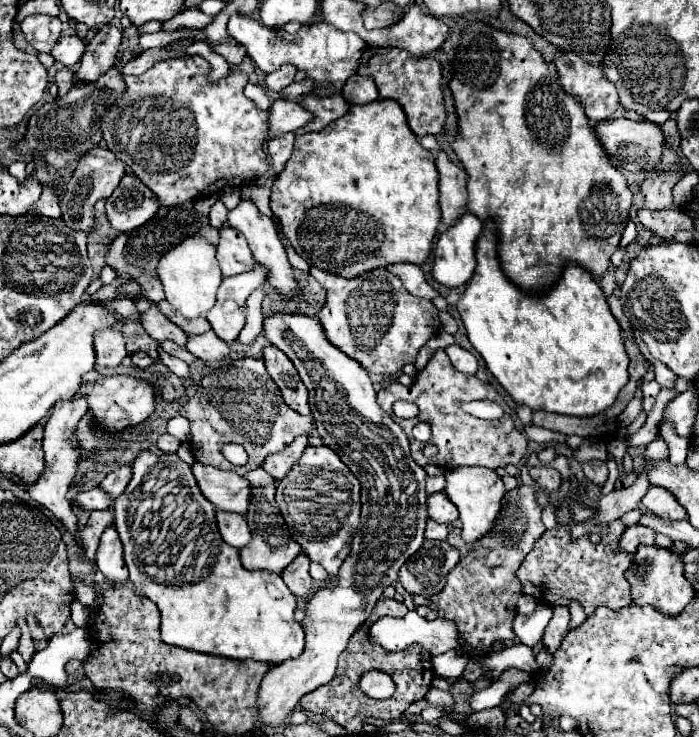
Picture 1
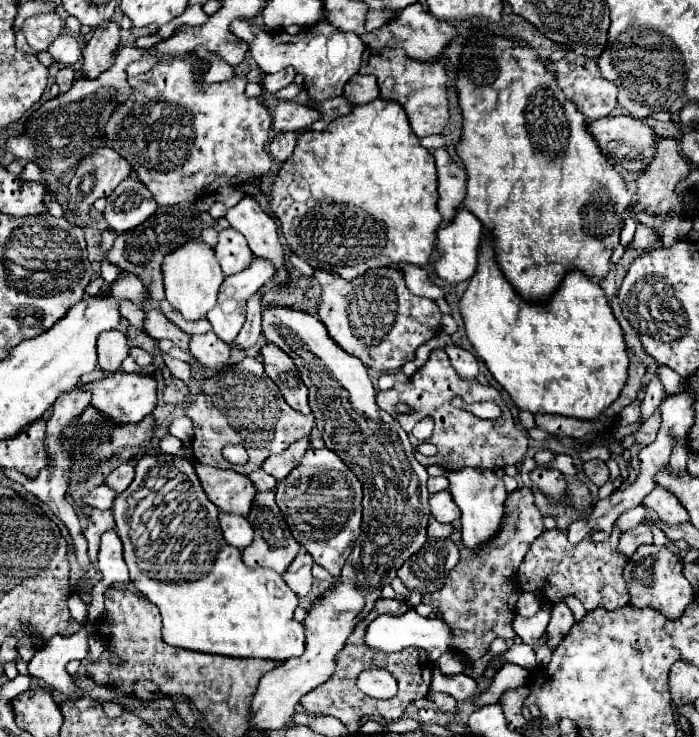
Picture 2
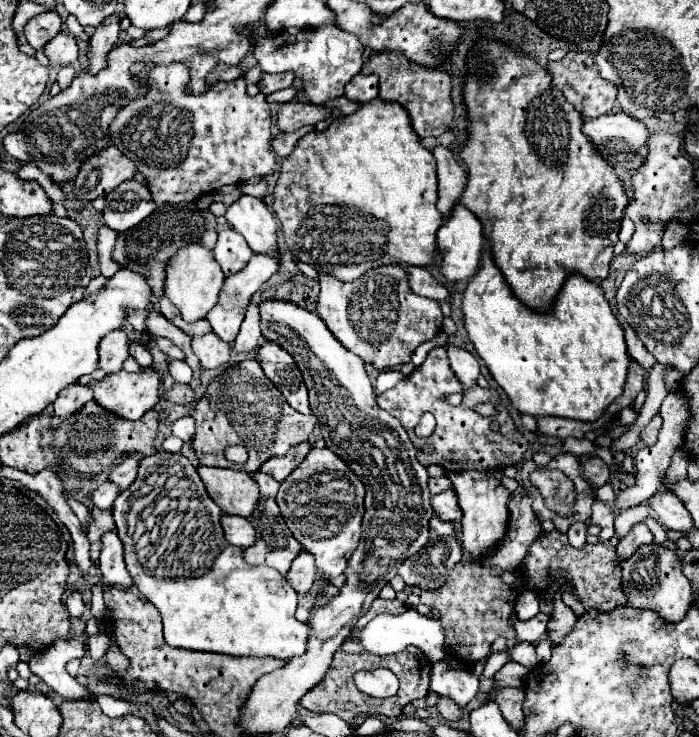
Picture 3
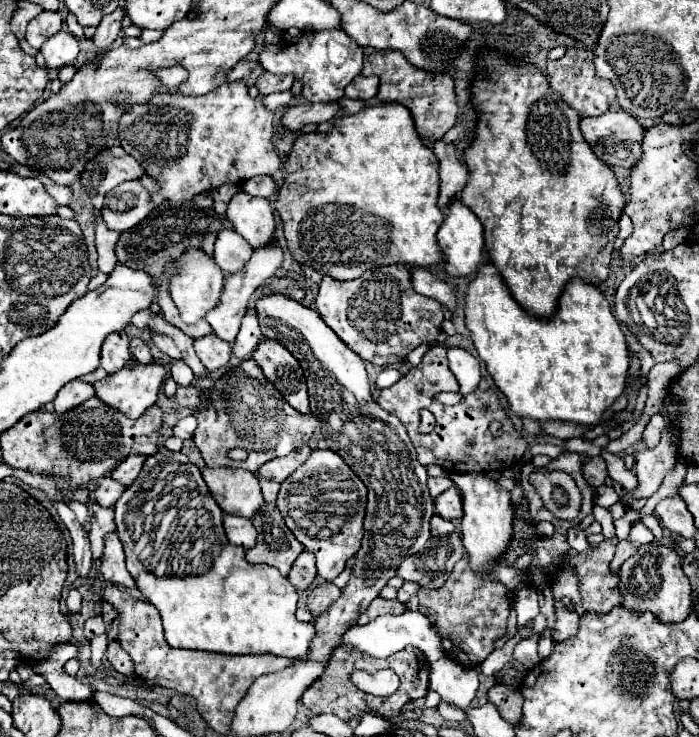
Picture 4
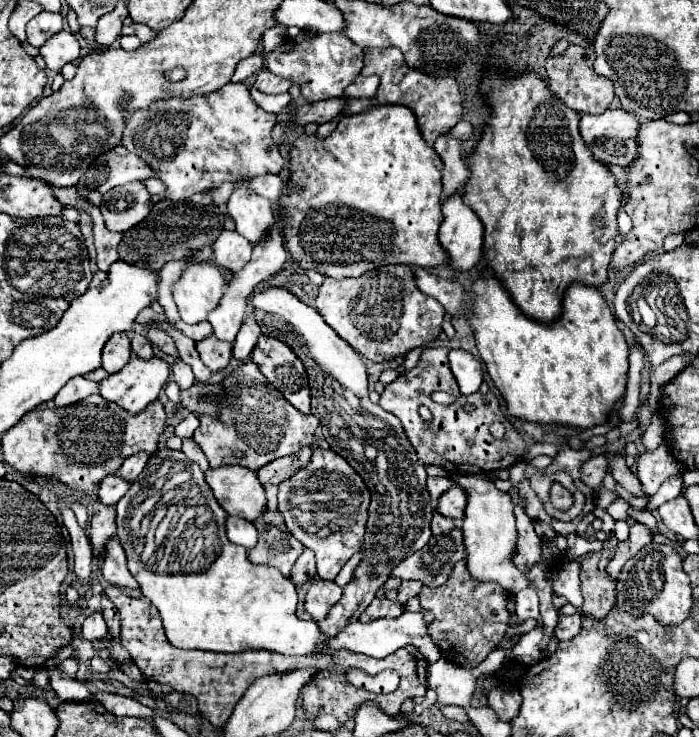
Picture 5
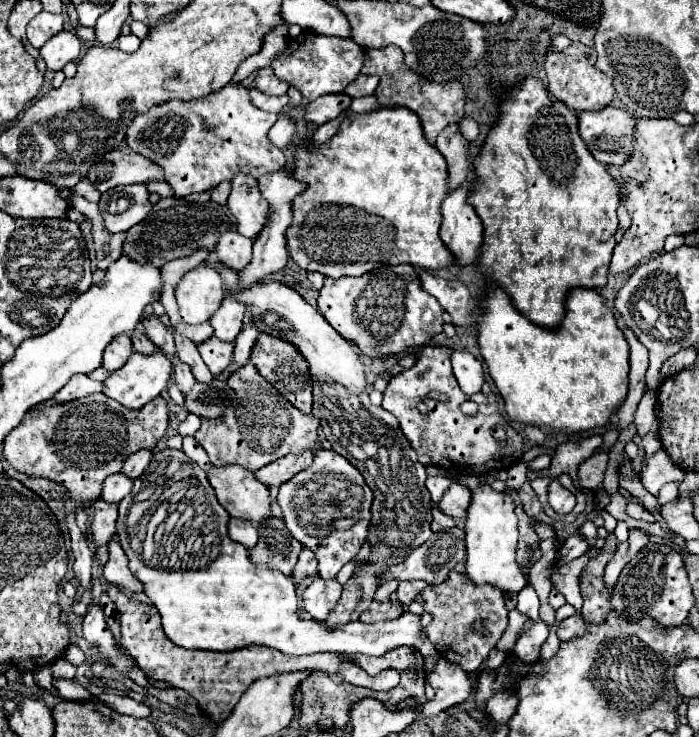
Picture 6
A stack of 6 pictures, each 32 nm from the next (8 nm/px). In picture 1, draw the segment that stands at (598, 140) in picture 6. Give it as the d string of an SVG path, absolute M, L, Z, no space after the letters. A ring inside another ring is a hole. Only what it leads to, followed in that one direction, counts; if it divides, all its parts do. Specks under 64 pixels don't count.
M616 118L594 124L594 132L602 144L602 148L610 154L612 160L622 160L622 168L630 172L650 172L660 160L660 148L664 144L664 136L658 126L640 120Z

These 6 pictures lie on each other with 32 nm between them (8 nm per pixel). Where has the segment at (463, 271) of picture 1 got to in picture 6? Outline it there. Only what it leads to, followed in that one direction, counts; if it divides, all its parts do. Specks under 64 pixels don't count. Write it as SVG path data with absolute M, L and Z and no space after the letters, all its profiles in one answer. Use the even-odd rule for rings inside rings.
M466 180L460 188L448 192L442 202L440 238L448 248L452 248L460 266L472 264L482 244L482 222L478 220L476 210L468 204L470 192L472 180Z

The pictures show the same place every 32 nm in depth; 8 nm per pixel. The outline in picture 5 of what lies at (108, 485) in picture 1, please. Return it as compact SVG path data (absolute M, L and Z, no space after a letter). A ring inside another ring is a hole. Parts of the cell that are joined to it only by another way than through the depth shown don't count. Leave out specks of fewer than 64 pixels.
M138 452L138 454L128 456L116 474L118 474L120 478L124 478L124 480L134 482L134 480L140 476L140 472L144 470L144 466L146 466L148 458L150 458L150 454L148 454L148 452Z

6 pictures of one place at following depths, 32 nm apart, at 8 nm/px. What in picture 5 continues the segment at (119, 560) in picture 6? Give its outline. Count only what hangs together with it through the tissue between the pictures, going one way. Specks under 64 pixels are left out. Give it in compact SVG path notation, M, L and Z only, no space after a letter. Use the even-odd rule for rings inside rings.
M112 536L106 542L106 558L102 562L102 576L110 584L130 588L130 590L140 590L140 584L136 584L136 578L128 572L126 554L116 536Z

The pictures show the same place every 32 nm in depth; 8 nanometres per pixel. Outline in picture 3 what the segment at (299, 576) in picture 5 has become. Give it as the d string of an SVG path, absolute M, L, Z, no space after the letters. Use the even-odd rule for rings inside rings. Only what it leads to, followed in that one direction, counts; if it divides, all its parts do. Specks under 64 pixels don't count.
M304 550L296 556L296 560L292 562L292 566L286 574L286 580L292 584L292 588L298 594L306 594L312 588L312 584L316 580L316 566L314 566L310 552Z

